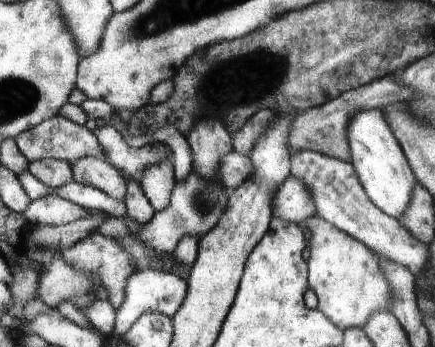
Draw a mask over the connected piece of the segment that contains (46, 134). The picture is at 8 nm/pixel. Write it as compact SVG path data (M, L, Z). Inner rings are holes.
M62 115L49 118L36 128L22 133L17 138L17 141L21 151L31 163L42 159L62 159L63 161L75 163L77 160L87 156L97 156L109 161L99 143L98 135L94 132L93 125L82 126Z

